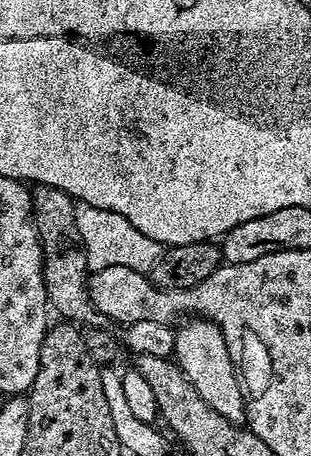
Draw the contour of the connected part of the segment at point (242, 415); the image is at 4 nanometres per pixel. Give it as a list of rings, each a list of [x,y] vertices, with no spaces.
[[[196,317],[195,322],[187,322],[175,331],[174,361],[183,370],[183,375],[197,388],[201,400],[213,408],[213,412],[221,412],[225,420],[239,424],[247,417],[245,400],[239,383],[239,373],[235,370],[233,356],[229,356],[229,344],[225,344],[225,336],[221,336],[221,328],[206,318]]]

